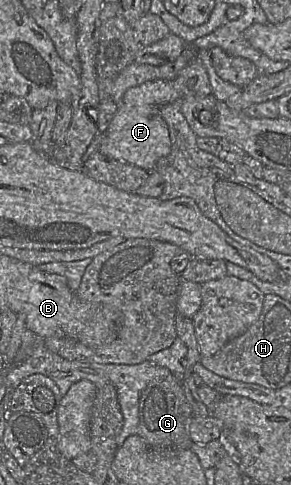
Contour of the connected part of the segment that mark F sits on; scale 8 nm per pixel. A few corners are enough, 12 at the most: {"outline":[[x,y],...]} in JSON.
{"outline":[[191,63],[128,89],[99,152],[148,172],[171,151],[161,107],[209,94]]}

